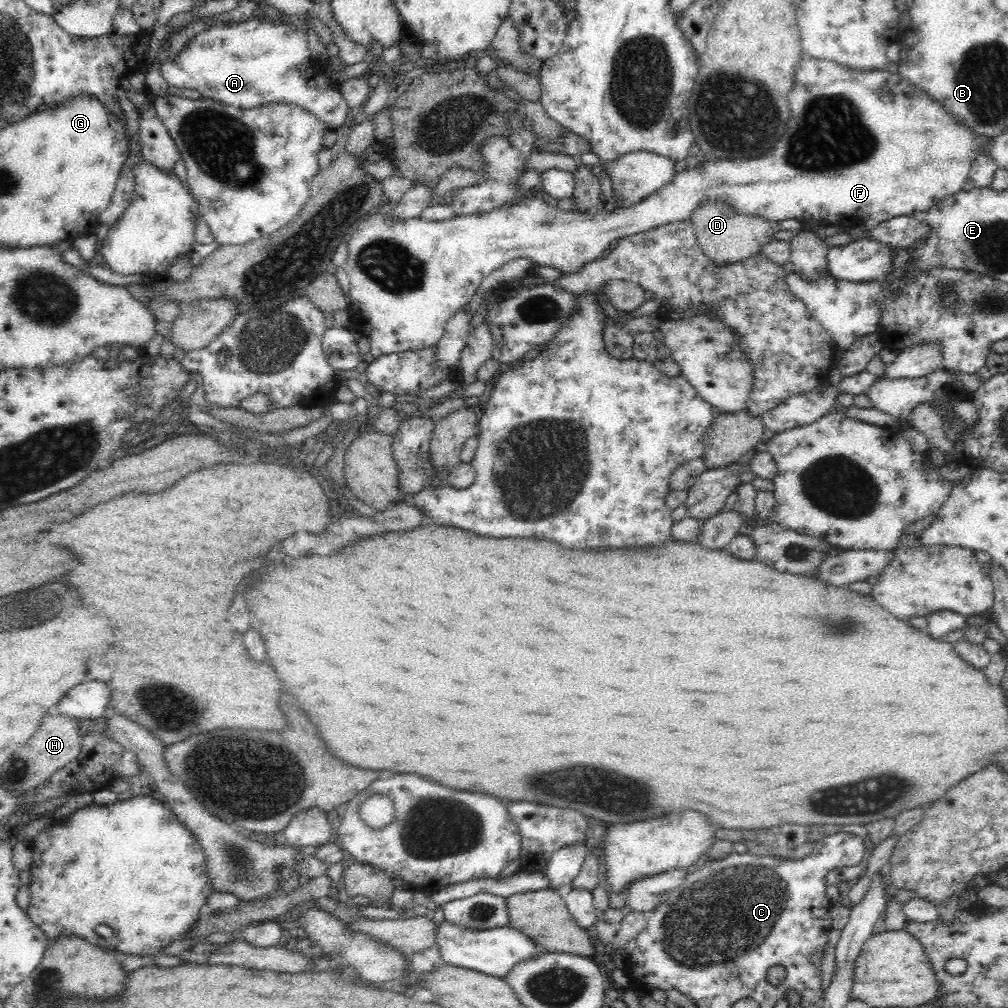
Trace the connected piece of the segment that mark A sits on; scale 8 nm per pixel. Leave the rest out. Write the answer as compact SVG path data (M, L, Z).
M250 17L236 24L214 22L208 30L192 36L186 46L174 57L170 57L160 66L160 73L171 88L196 90L201 98L214 100L242 110L262 108L265 104L295 104L304 108L316 119L324 122L330 130L336 131L345 125L349 114L348 105L340 95L339 85L328 84L318 68L314 68L310 49L308 49L307 33L302 24L285 19L283 22L264 21Z

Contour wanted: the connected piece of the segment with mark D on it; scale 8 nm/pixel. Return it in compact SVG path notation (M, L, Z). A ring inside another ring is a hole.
M702 200L692 210L690 220L704 255L720 268L760 253L766 244L772 244L774 234L780 230L778 222L755 217L740 217L729 204L719 200Z

